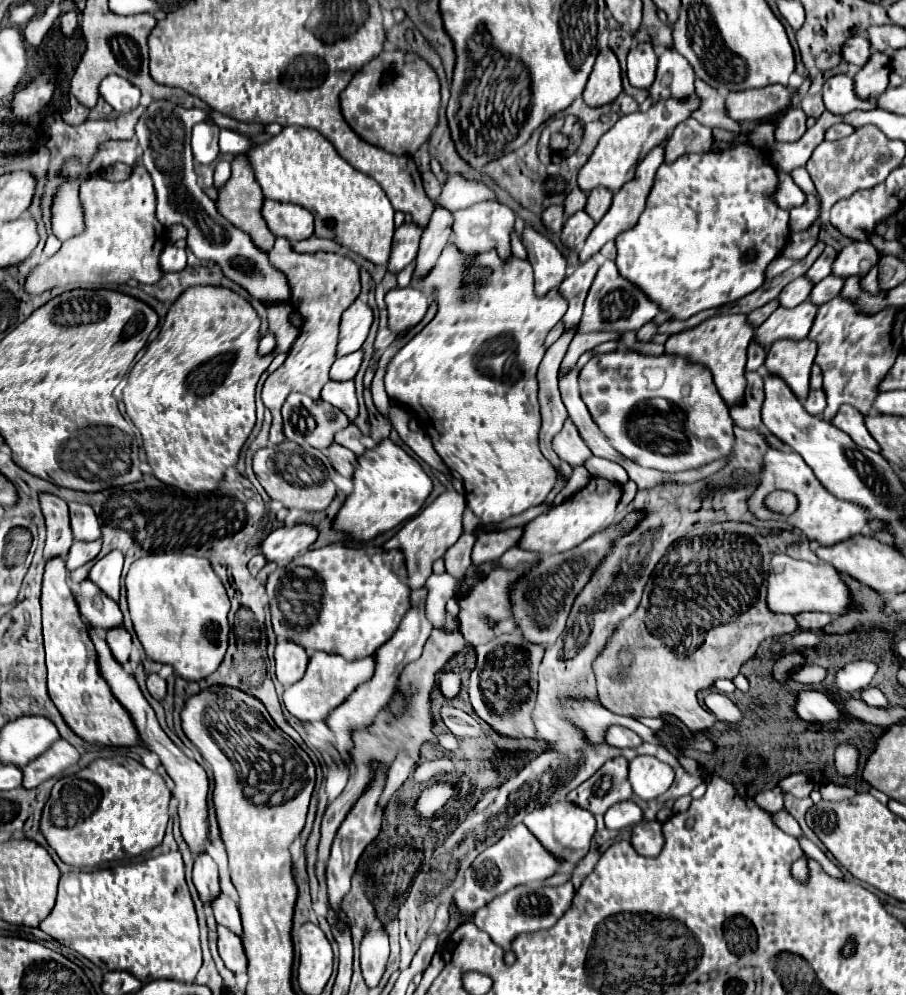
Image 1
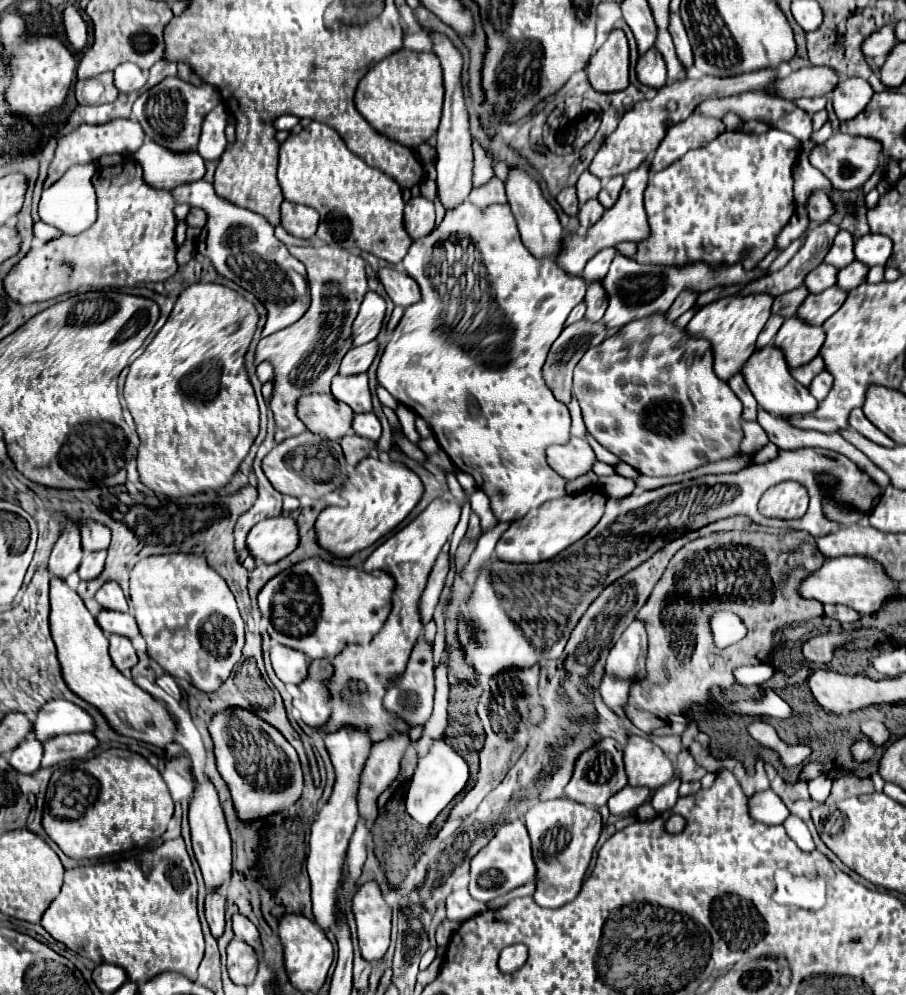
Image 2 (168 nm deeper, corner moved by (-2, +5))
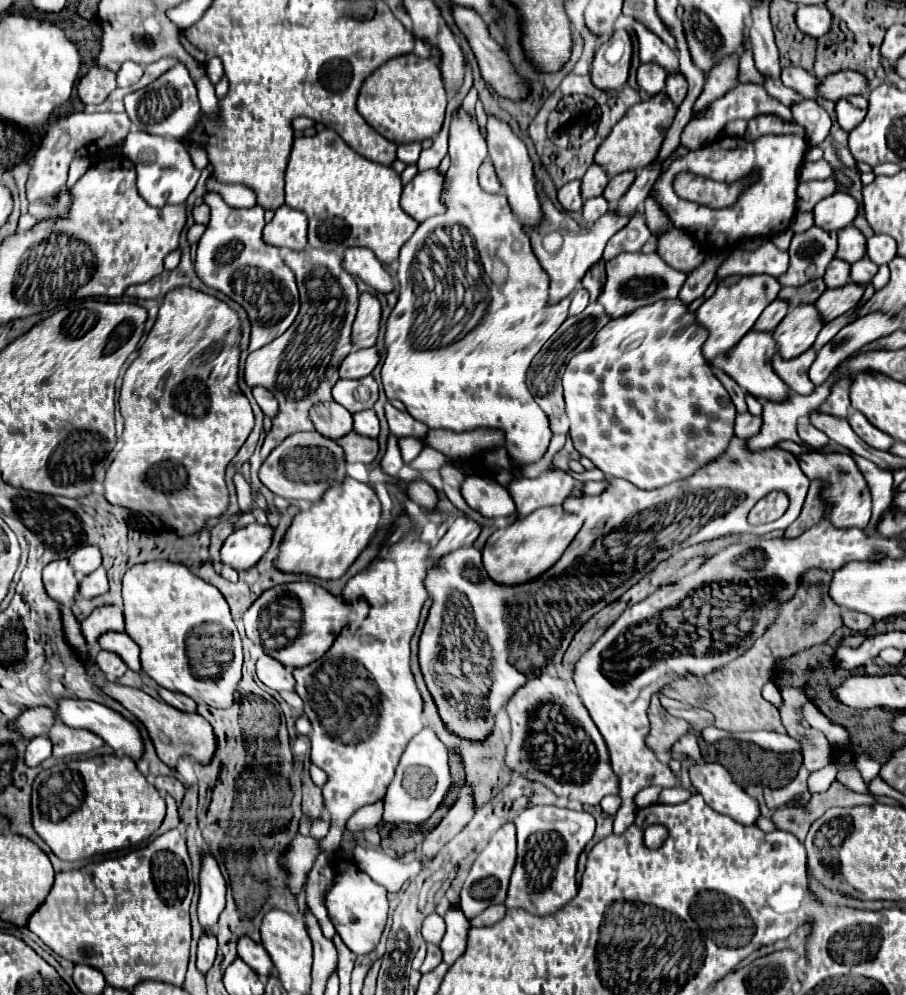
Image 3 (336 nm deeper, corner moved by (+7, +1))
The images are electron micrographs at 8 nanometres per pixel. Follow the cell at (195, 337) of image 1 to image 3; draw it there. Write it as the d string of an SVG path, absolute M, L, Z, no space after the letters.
M188 286L174 288L164 296L156 324L148 332L146 342L140 348L140 356L128 366L124 374L124 384L120 390L120 412L126 420L122 434L124 448L114 456L112 464L106 470L104 478L106 502L138 514L156 516L176 536L196 534L204 528L208 518L218 518L226 512L228 490L224 482L224 470L236 456L240 446L246 442L250 430L254 428L254 414L250 402L238 388L238 362L240 362L238 344L240 344L238 316L222 300Z

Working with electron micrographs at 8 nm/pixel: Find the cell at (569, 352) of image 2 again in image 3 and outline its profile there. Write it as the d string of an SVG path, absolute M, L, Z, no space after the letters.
M590 302L588 308L582 314L566 318L566 322L552 334L552 338L534 356L534 360L532 360L532 364L528 368L528 388L530 388L532 396L534 396L534 400L540 404L540 408L546 412L548 422L550 422L550 430L554 434L568 434L568 416L566 416L566 410L564 410L562 388L556 388L560 384L564 368L566 368L566 364L570 362L572 356L576 356L578 352L586 350L592 344L596 332L608 320L610 318L608 318L608 314L604 314L604 308L598 302Z

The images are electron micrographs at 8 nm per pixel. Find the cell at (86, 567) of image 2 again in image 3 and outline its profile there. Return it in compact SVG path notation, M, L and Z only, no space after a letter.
M98 568L96 572L92 572L90 576L86 576L80 584L80 594L84 598L96 598L96 596L102 596L110 590L108 586L108 578L106 578L106 570L104 568Z

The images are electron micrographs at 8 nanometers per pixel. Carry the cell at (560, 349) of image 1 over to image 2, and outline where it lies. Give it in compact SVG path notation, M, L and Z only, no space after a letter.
M591 284L587 288L587 294L585 294L585 304L587 304L587 312L583 316L583 320L589 320L589 322L599 322L607 310L607 296L601 288L601 284Z

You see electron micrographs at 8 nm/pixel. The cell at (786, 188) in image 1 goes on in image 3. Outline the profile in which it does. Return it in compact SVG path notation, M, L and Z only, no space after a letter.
M834 192L832 196L820 200L814 208L816 226L824 230L842 230L854 222L860 204L846 192Z

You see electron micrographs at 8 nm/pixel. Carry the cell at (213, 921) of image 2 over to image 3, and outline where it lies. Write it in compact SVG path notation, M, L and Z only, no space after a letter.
M202 934L200 942L198 942L198 960L196 960L196 968L206 974L216 958L216 936L206 936Z

